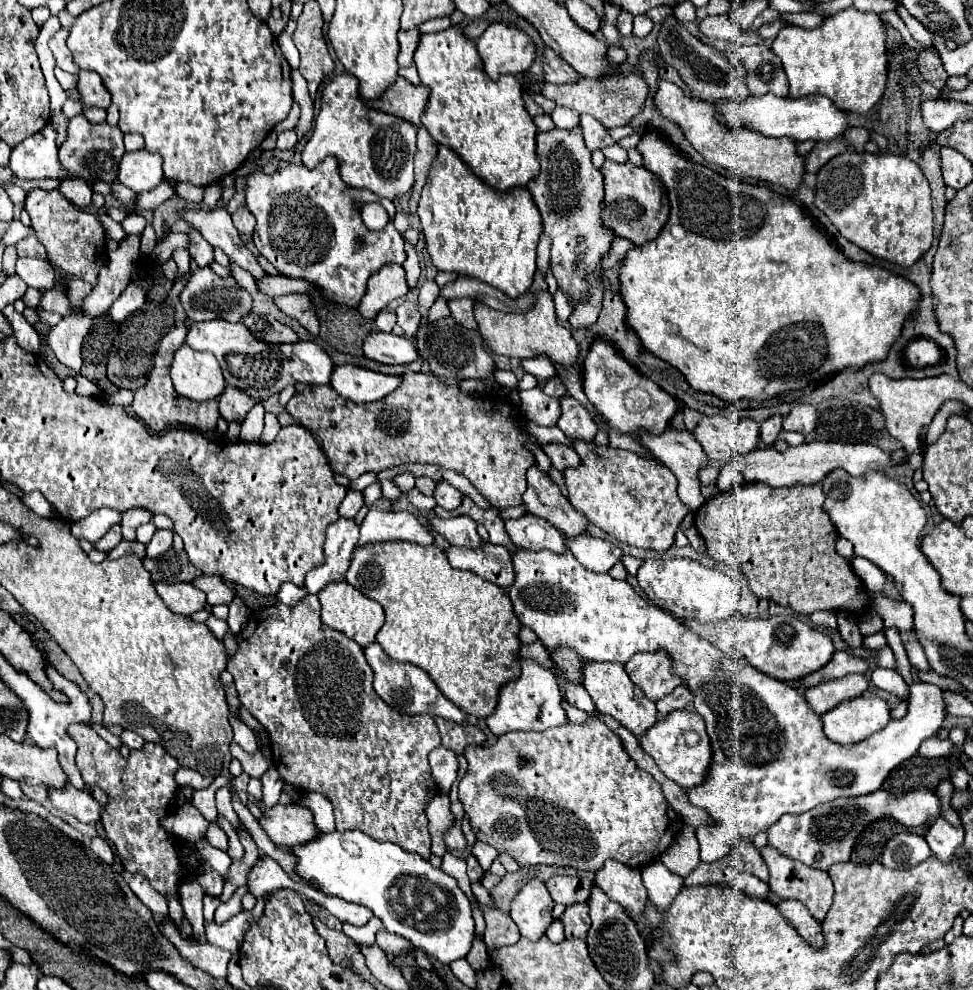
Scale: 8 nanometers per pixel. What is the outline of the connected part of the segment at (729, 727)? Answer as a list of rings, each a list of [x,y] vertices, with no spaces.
[[[518,548],[516,552],[512,552],[512,564],[516,578],[514,584],[508,586],[508,596],[514,604],[514,612],[522,626],[532,628],[548,650],[566,646],[580,654],[584,660],[620,664],[626,664],[638,652],[656,652],[660,648],[668,650],[674,658],[676,674],[684,678],[684,684],[688,684],[696,696],[694,708],[706,722],[712,746],[712,762],[706,770],[704,782],[686,790],[688,802],[706,810],[710,816],[708,824],[700,824],[696,828],[696,838],[700,842],[700,860],[708,864],[726,858],[726,854],[730,854],[738,840],[752,840],[758,832],[766,832],[766,828],[774,824],[782,814],[800,814],[840,796],[862,796],[878,790],[884,784],[886,776],[900,762],[918,752],[922,740],[934,736],[940,730],[946,716],[942,692],[938,686],[912,684],[908,698],[910,706],[904,718],[890,720],[884,730],[872,734],[864,742],[850,746],[836,744],[826,738],[822,718],[808,708],[800,690],[788,686],[788,682],[762,674],[748,662],[726,658],[718,648],[714,648],[698,634],[690,632],[674,616],[640,598],[626,580],[614,580],[610,574],[596,574],[586,570],[584,566],[580,566],[570,550],[566,550],[564,554],[554,554],[548,550],[530,552]]]

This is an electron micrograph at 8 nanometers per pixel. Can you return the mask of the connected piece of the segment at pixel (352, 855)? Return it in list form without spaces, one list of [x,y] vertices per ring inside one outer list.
[[[350,830],[344,834],[320,834],[320,838],[316,838],[314,842],[294,846],[292,852],[298,856],[296,872],[302,878],[318,882],[324,894],[332,894],[346,902],[368,906],[374,916],[382,918],[384,928],[388,932],[408,938],[416,948],[424,950],[430,956],[436,956],[444,964],[450,964],[452,960],[458,960],[468,954],[474,938],[474,920],[472,914],[468,914],[468,896],[458,888],[456,878],[444,874],[442,868],[434,868],[426,858],[420,858],[420,854],[406,852],[404,848],[392,842],[372,840],[360,830]]]

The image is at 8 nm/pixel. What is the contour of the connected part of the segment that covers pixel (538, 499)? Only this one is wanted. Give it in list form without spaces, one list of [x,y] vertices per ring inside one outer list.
[[[534,462],[528,468],[528,490],[524,492],[524,508],[528,514],[546,518],[564,536],[586,534],[586,518],[580,514],[568,498],[562,496],[550,474],[544,474]]]

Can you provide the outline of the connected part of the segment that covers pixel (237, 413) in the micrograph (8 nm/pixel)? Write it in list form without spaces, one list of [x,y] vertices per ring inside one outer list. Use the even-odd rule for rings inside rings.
[[[226,386],[224,392],[220,394],[220,414],[228,422],[232,420],[242,422],[254,404],[256,404],[254,398],[248,398],[246,392],[234,386]]]

